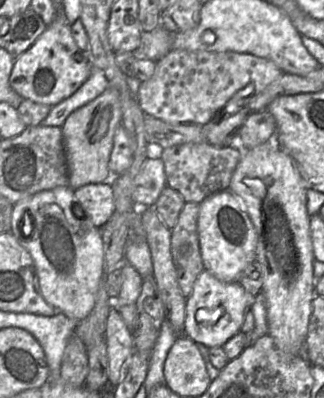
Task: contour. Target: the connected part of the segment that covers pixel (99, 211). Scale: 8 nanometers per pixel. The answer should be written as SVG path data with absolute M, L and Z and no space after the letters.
M109 183L87 184L74 190L75 204L83 210L83 217L102 228L112 217L115 204Z

